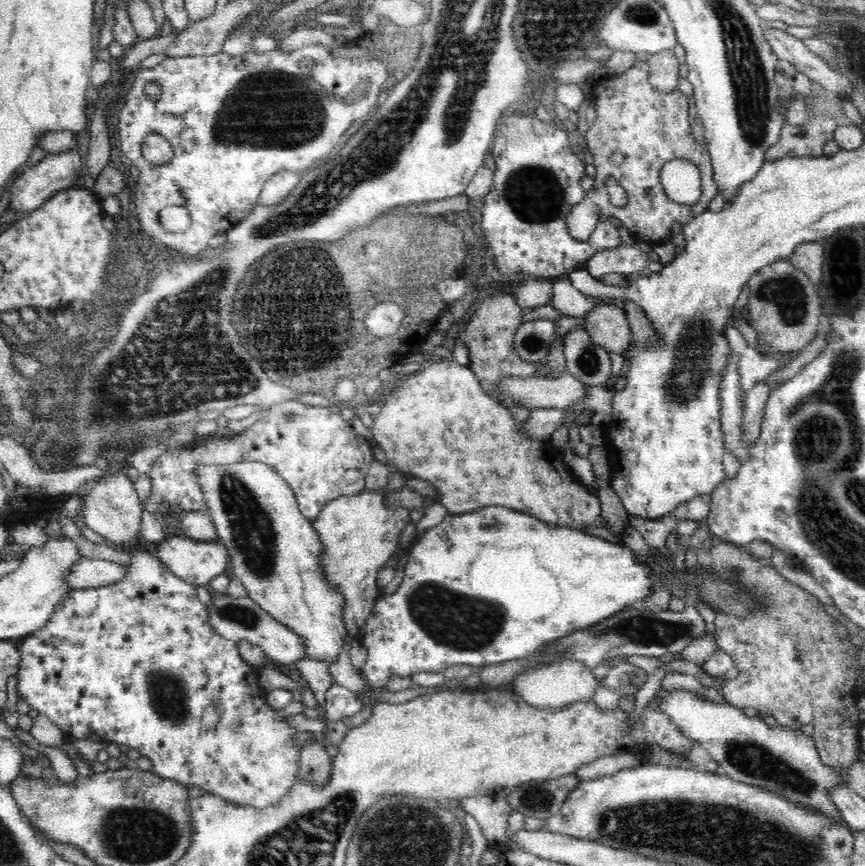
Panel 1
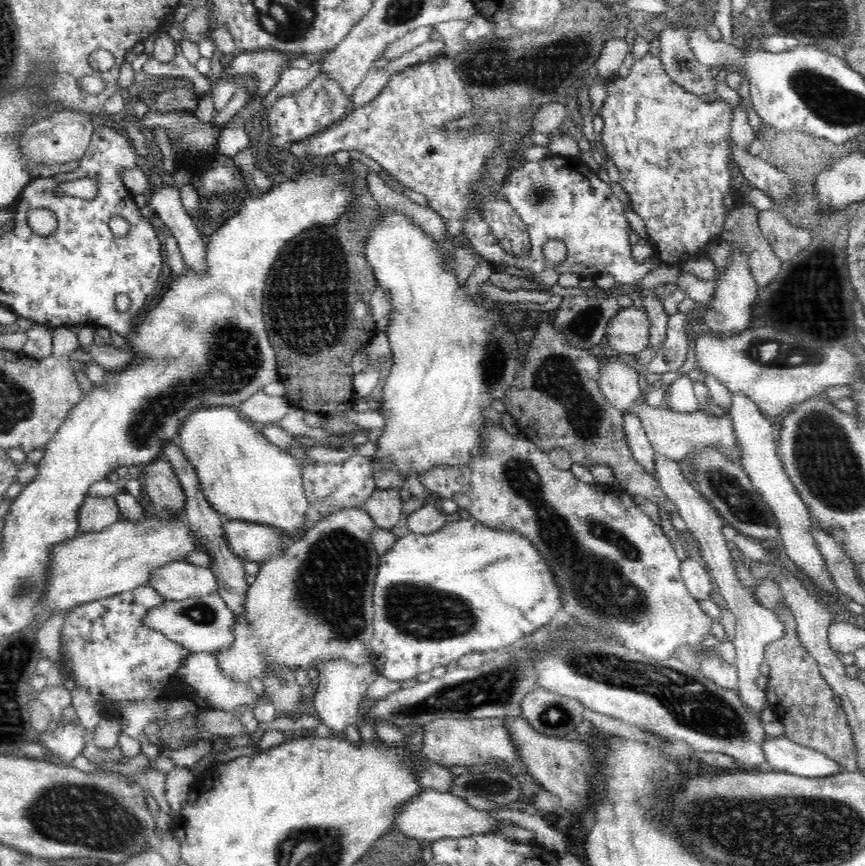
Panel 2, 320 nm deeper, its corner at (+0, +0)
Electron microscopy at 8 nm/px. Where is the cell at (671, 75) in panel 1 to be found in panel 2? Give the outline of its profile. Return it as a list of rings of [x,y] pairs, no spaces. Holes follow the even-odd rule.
[[[686,27],[667,28],[658,37],[660,46],[655,54],[662,59],[670,79],[699,97],[716,93],[716,79],[710,75],[708,67],[694,56]]]

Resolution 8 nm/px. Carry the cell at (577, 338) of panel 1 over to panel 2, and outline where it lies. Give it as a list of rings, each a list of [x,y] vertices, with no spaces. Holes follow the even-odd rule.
[[[613,357],[609,361],[599,371],[599,388],[606,400],[624,413],[634,400],[640,399],[643,383],[637,368],[622,357]]]

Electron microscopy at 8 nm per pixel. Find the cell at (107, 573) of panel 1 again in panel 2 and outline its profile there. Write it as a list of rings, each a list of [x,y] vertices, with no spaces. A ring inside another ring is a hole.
[[[187,561],[170,562],[150,572],[150,584],[164,599],[180,601],[218,593],[218,579],[210,567]]]

